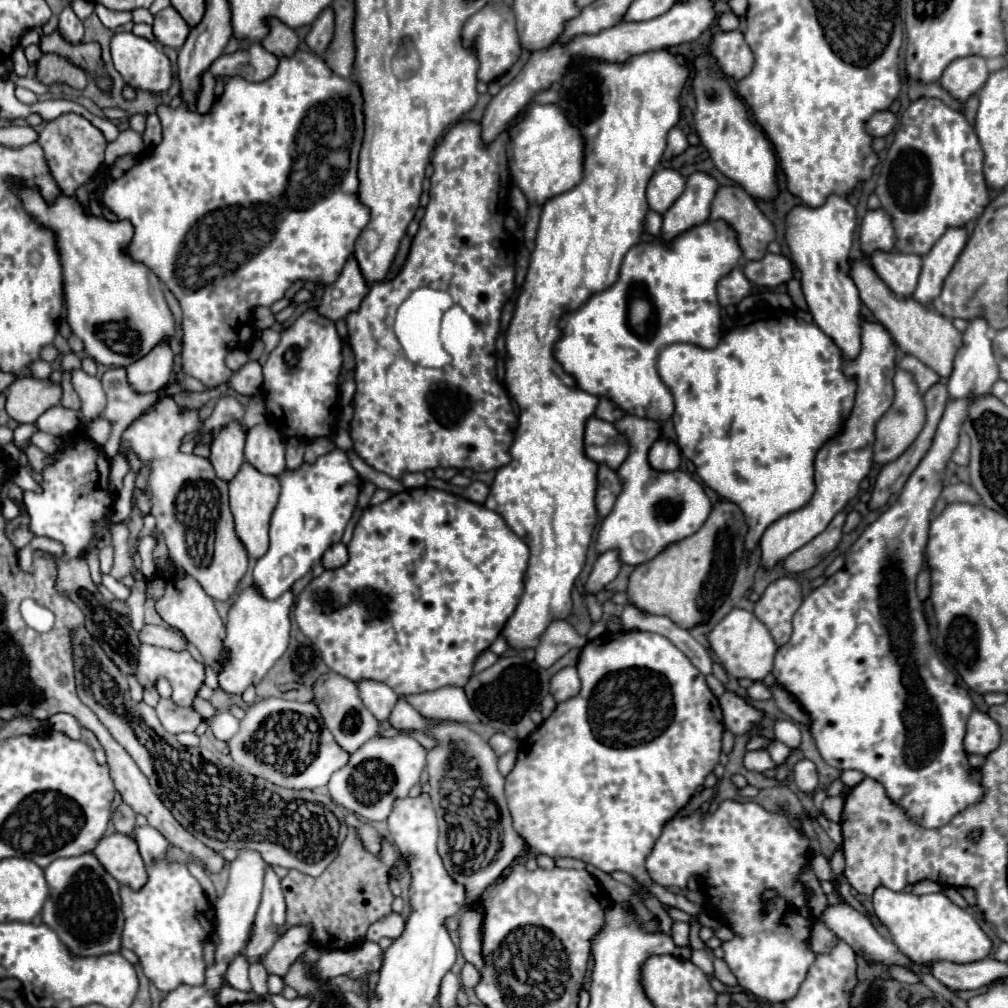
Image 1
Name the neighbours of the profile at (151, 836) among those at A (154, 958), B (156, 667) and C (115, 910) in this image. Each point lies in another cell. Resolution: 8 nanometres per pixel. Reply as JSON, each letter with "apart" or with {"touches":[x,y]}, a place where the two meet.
{"A":{"touches":[155,862]},"B":"apart","C":"apart"}

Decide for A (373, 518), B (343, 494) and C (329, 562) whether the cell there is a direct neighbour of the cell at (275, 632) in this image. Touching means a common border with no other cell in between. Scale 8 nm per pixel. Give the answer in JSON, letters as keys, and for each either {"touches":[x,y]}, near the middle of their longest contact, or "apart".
{"A":{"touches":[294,608]},"B":{"touches":[267,597]},"C":"apart"}

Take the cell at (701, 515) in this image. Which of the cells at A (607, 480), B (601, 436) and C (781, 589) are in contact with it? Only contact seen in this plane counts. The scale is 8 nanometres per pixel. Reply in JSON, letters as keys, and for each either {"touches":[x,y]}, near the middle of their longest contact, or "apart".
{"A":{"touches":[617,495]},"B":{"touches":[626,441]},"C":"apart"}

